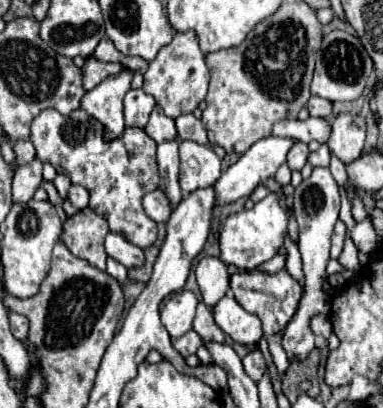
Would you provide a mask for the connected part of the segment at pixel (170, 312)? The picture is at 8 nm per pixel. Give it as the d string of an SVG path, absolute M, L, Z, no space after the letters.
M179 291L163 305L161 323L165 325L165 329L169 331L169 335L173 339L181 337L193 329L191 323L195 317L197 303L199 303L199 299L191 291Z

